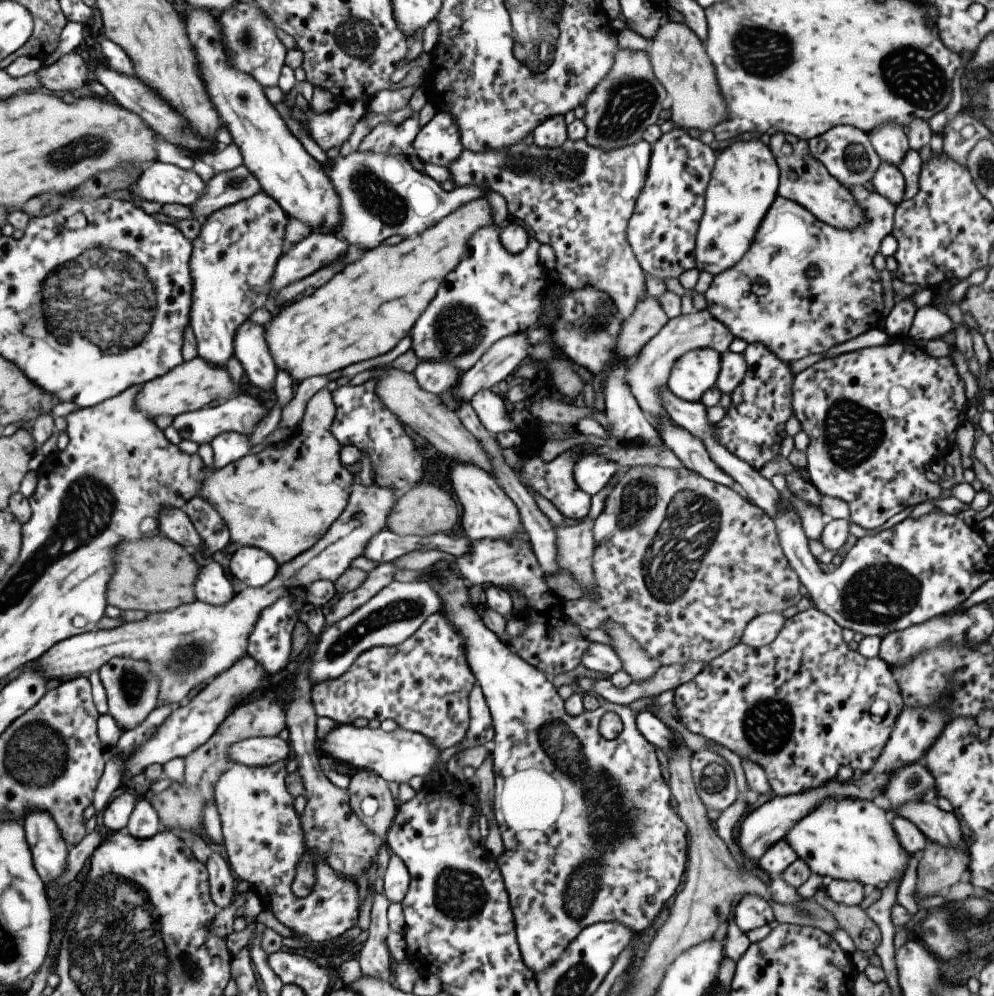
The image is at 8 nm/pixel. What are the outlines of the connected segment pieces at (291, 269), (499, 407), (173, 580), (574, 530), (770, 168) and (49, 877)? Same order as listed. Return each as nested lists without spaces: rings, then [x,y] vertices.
[[[312,232],[291,246],[276,263],[267,307],[274,310],[275,296],[284,286],[342,261],[348,245],[346,240],[336,237],[334,233]]]
[[[490,389],[477,392],[469,402],[476,411],[481,423],[493,435],[506,431],[514,431],[517,426],[509,419],[509,404],[506,399]]]
[[[158,534],[138,542],[122,542],[118,546],[118,564],[108,584],[107,604],[124,610],[144,610],[159,613],[197,600],[195,580],[202,566],[190,550],[168,537]]]
[[[589,515],[579,522],[567,522],[556,527],[557,563],[561,570],[569,570],[585,590],[585,596],[593,591],[594,571],[592,557],[596,546],[593,537],[595,520]]]
[[[751,139],[736,141],[722,150],[715,160],[711,175],[712,178],[705,190],[705,211],[695,238],[695,267],[700,272],[706,271],[717,275],[734,266],[750,248],[758,225],[778,195],[781,174],[769,145],[764,144],[761,139]]]
[[[32,809],[22,818],[33,865],[44,884],[57,881],[69,853],[56,821],[44,809]]]

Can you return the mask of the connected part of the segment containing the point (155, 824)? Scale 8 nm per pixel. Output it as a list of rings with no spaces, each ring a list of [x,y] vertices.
[[[149,797],[136,801],[124,830],[134,838],[149,839],[162,829],[159,816],[151,805]]]

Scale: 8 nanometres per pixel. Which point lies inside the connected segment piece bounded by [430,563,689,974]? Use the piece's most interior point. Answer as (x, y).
(616, 815)

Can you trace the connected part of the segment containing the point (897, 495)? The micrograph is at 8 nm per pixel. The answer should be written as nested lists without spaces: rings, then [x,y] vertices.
[[[894,339],[890,343],[884,343],[880,346],[866,347],[837,357],[823,358],[798,373],[793,380],[791,400],[793,415],[800,421],[801,430],[809,436],[809,445],[805,452],[807,454],[807,465],[804,468],[806,470],[805,475],[821,494],[832,496],[832,498],[841,498],[848,502],[851,510],[850,521],[866,528],[866,530],[874,530],[874,528],[882,526],[888,518],[892,518],[894,514],[902,512],[908,506],[915,507],[921,502],[942,497],[943,489],[940,485],[931,482],[924,475],[927,471],[926,464],[944,459],[950,450],[956,446],[957,436],[955,432],[965,417],[967,400],[964,381],[958,374],[957,366],[949,356],[934,358],[924,348],[910,346],[907,341]]]

